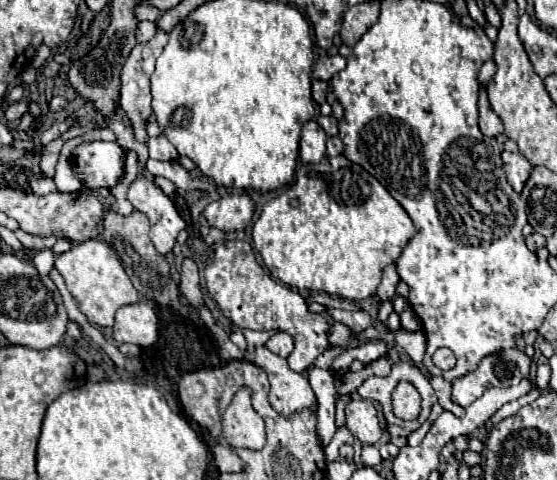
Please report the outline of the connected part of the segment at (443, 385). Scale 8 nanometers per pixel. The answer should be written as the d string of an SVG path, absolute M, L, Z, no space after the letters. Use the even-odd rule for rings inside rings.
M427 375L427 379L429 379L429 383L433 385L433 389L435 389L437 397L439 397L439 405L445 411L451 411L457 417L463 417L465 415L465 409L461 405L457 405L457 403L451 401L451 383L447 379L439 377L439 375L437 377L435 375Z

